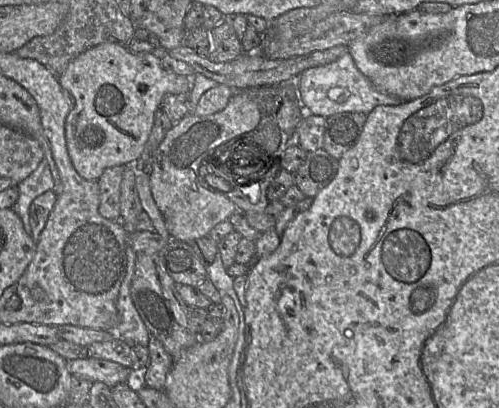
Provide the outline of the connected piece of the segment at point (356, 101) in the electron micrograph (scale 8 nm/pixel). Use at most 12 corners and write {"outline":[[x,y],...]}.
{"outline":[[345,52],[294,78],[306,114],[395,106]]}

